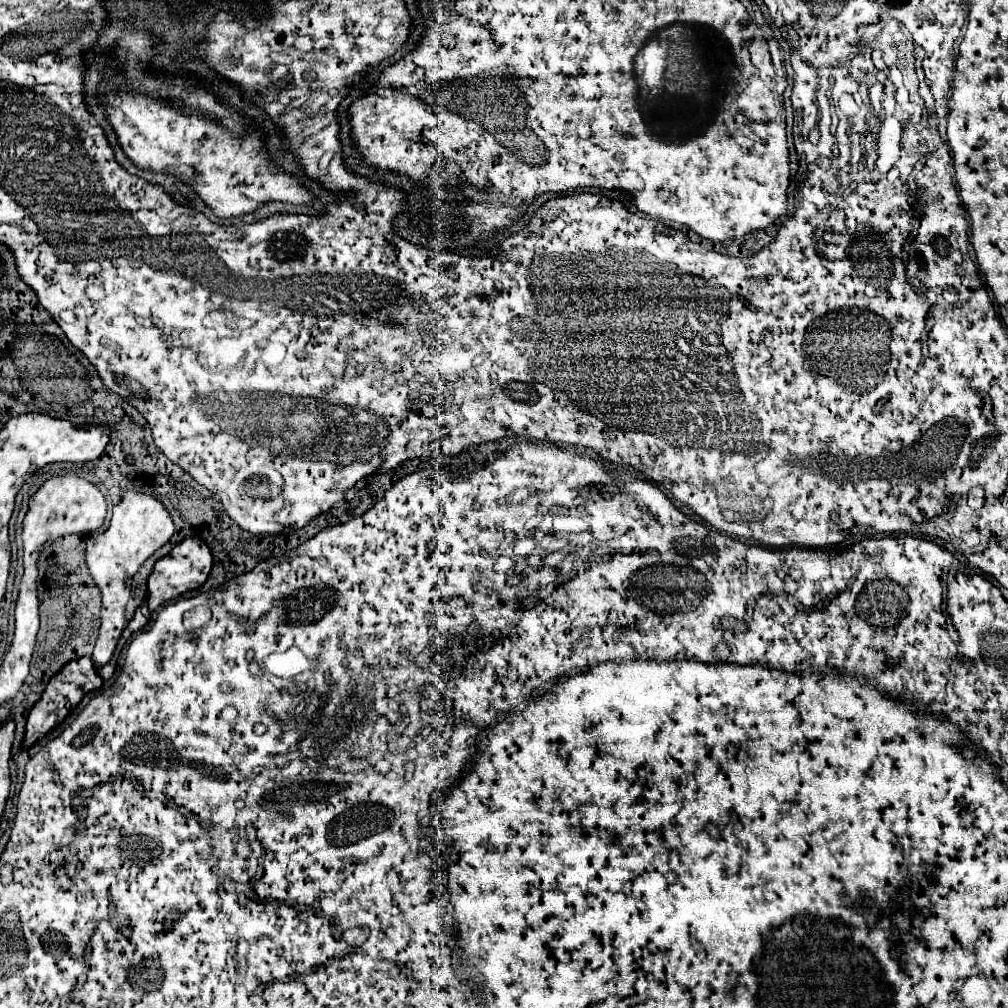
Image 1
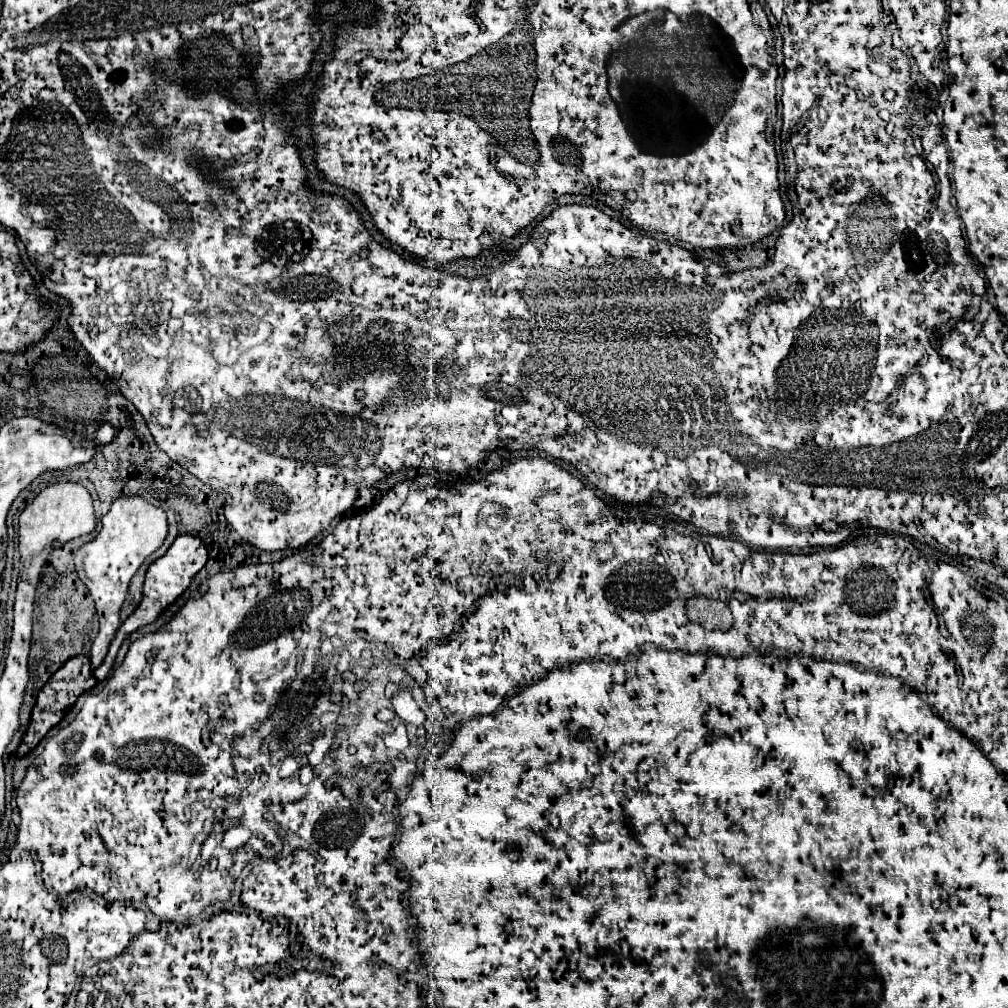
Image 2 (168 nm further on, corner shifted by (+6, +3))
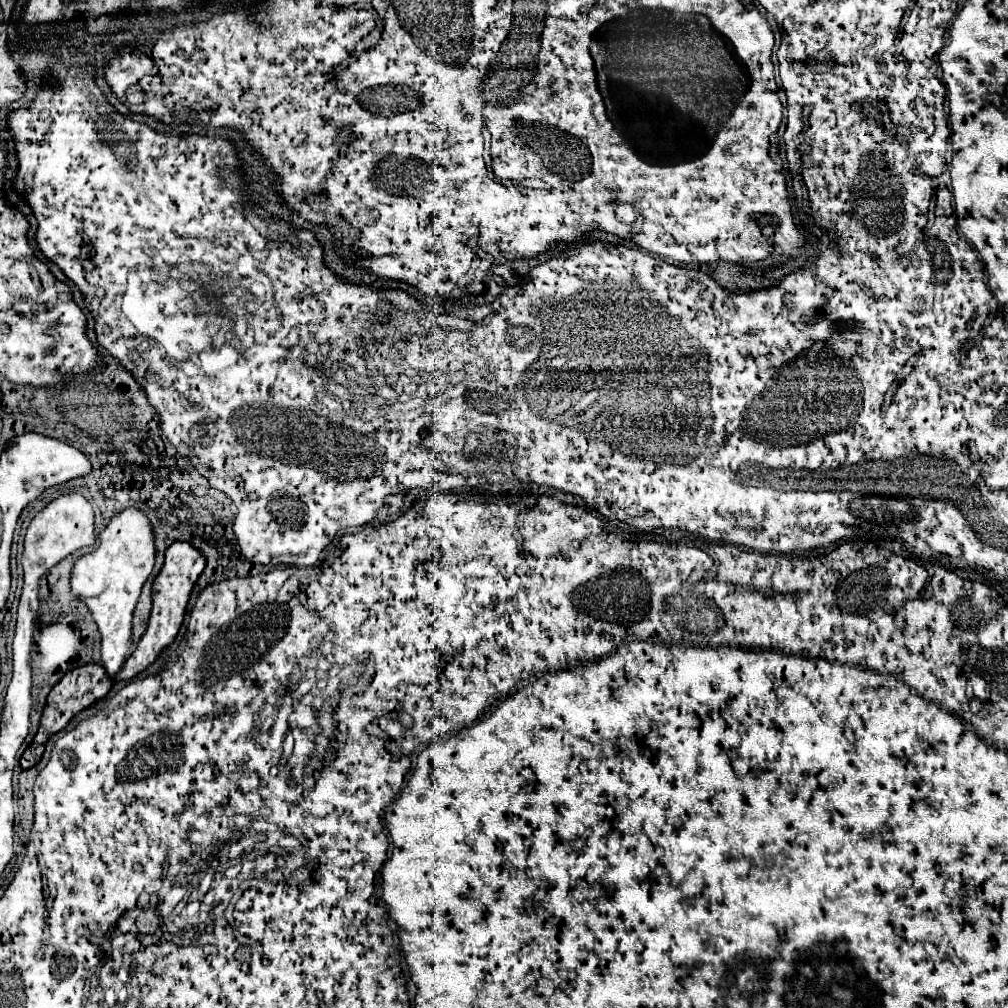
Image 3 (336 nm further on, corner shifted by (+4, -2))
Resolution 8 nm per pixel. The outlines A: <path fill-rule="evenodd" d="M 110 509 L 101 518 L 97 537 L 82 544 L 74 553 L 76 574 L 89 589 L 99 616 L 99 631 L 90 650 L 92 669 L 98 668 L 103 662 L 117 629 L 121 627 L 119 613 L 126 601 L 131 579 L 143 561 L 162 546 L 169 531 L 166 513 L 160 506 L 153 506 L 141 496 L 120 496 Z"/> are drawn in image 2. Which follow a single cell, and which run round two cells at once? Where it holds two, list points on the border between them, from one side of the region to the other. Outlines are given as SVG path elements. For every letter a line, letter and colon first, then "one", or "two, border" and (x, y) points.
A: one

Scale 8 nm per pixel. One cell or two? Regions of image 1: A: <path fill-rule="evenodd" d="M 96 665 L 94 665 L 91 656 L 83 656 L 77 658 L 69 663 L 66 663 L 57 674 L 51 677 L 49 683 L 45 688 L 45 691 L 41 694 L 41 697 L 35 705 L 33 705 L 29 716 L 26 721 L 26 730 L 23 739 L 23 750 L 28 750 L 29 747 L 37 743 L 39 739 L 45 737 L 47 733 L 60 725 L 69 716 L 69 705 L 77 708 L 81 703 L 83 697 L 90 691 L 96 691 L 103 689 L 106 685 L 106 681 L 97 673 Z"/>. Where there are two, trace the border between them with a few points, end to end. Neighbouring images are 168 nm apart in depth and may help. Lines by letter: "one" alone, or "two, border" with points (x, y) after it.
A: one

